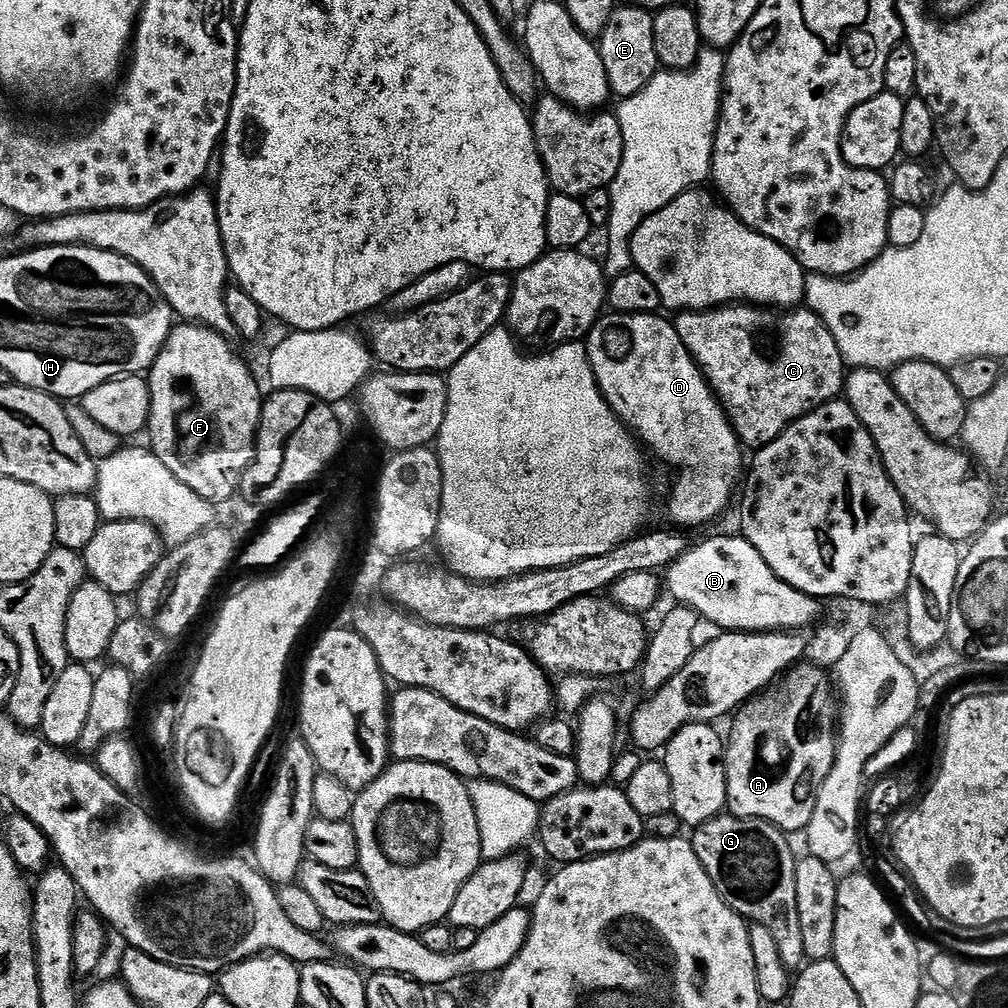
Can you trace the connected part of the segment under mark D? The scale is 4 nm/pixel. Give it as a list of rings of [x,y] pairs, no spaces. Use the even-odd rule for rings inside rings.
[[[612,312],[601,315],[586,337],[586,347],[594,378],[606,402],[616,411],[616,417],[628,425],[651,455],[653,452],[662,463],[680,471],[676,476],[676,485],[672,488],[668,512],[676,523],[673,525],[689,530],[688,528],[696,528],[699,524],[710,523],[715,516],[720,516],[727,510],[728,503],[732,500],[732,491],[739,480],[741,483],[742,473],[746,468],[746,452],[723,404],[708,385],[704,371],[686,350],[675,323],[671,319],[663,320],[662,317],[663,315],[651,312]]]

